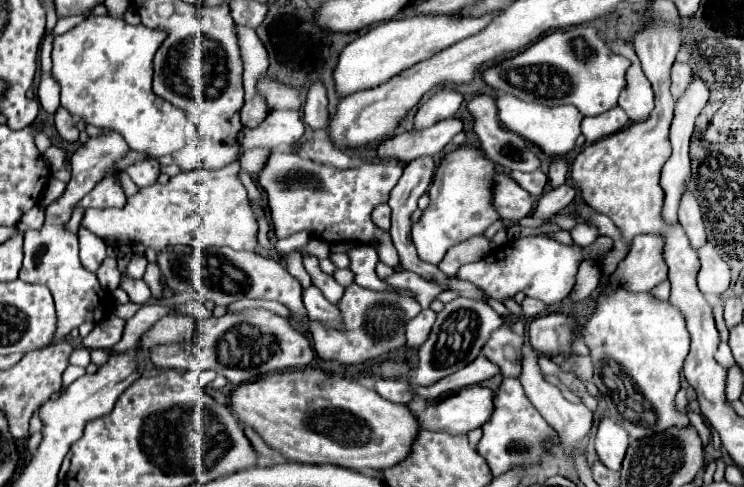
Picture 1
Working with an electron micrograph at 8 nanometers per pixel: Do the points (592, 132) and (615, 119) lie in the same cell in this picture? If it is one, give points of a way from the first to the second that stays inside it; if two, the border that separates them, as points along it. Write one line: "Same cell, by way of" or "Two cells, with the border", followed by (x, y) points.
Same cell, by way of (603, 123)

